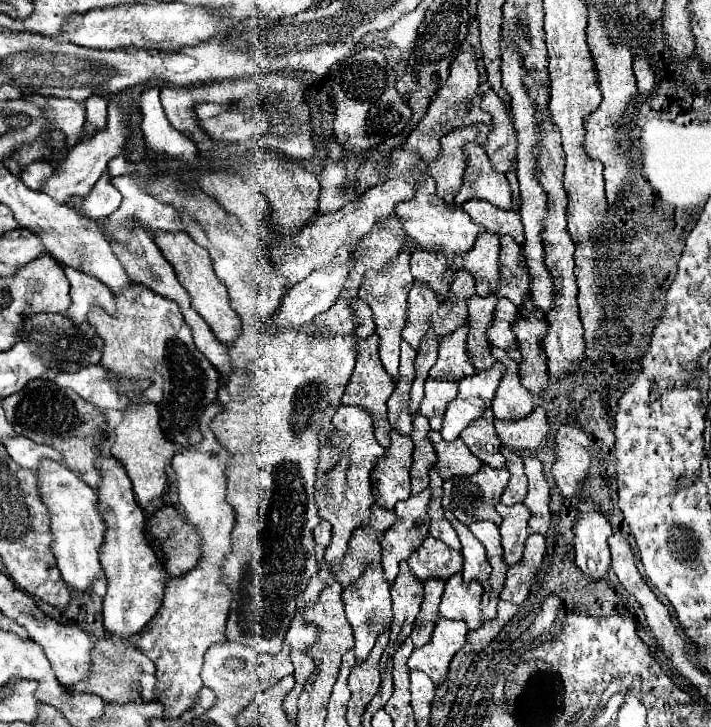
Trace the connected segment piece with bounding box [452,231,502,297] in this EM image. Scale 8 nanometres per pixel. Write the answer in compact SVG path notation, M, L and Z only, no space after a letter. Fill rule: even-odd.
M482 231L478 235L472 251L466 255L458 255L452 261L454 269L460 269L460 265L470 271L476 279L476 293L480 297L486 297L494 293L502 285L502 275L500 275L500 241L498 235Z

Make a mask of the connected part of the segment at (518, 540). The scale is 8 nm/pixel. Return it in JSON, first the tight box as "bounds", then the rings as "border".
{"bounds":[496,503,530,565],"border":[[[498,503],[496,511],[504,519],[502,525],[500,525],[504,561],[508,565],[520,563],[522,561],[524,543],[528,539],[528,517],[530,517],[530,513],[528,513],[528,509],[522,503],[512,505],[512,507],[506,507],[506,505]]]}

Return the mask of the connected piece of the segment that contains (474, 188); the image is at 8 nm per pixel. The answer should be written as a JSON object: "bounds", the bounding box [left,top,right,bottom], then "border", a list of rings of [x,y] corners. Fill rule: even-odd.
{"bounds":[454,143,522,209],"border":[[[470,143],[466,147],[466,153],[468,175],[464,175],[464,185],[454,199],[455,204],[461,206],[470,199],[484,199],[500,209],[518,209],[522,205],[522,199],[514,199],[506,175],[494,171],[484,149],[476,143]]]}

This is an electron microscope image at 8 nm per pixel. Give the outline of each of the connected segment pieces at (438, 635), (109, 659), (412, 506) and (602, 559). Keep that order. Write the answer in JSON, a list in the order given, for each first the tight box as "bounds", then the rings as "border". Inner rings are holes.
[{"bounds":[408,617,468,685],"border":[[[440,617],[430,643],[412,651],[408,667],[412,671],[414,669],[424,671],[436,685],[440,685],[450,669],[450,659],[466,645],[466,635],[468,635],[466,623]]]},{"bounds":[76,635,158,703],"border":[[[104,635],[102,639],[96,641],[92,661],[94,661],[94,669],[86,681],[76,685],[78,691],[94,693],[94,695],[102,697],[104,703],[126,703],[126,701],[130,703],[136,699],[136,693],[140,695],[142,701],[158,699],[154,663],[136,647],[126,647],[124,643],[118,641],[118,637]]]},{"bounds":[382,487,430,581],"border":[[[430,487],[420,495],[412,495],[406,501],[398,501],[394,507],[396,525],[382,537],[382,567],[386,581],[394,581],[398,575],[398,563],[406,561],[428,537],[430,519],[426,507],[430,503]]]},{"bounds":[574,501,612,581],"border":[[[582,501],[578,509],[582,517],[574,525],[576,565],[586,577],[594,577],[594,581],[600,581],[610,571],[608,537],[612,535],[612,527],[592,503]]]}]

